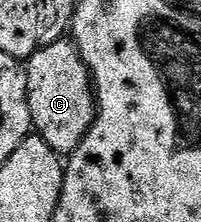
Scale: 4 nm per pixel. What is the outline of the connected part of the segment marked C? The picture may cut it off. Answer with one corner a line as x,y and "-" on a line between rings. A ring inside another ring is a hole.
71,40
41,45
40,49
27,59
28,107
32,113
35,133
54,152
71,156
82,144
96,120
97,101
88,65
76,51

